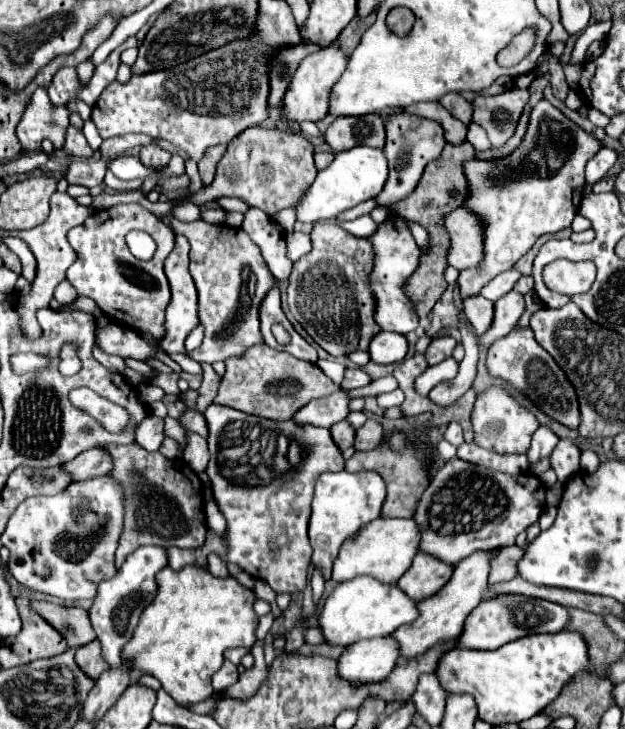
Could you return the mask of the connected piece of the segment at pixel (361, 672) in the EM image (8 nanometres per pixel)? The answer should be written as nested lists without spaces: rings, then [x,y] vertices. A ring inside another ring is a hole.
[[[395,638],[359,640],[345,648],[339,658],[339,676],[347,682],[381,682],[399,662],[399,642]]]

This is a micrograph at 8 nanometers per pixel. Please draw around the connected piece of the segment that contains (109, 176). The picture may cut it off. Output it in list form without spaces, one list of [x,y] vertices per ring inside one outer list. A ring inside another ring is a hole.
[[[107,169],[103,183],[113,190],[132,191],[138,190],[141,187],[143,180],[139,178],[129,181],[119,180],[109,169]]]

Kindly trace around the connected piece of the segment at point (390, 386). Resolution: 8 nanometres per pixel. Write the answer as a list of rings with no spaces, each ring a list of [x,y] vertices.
[[[385,376],[385,378],[377,378],[373,380],[369,386],[363,386],[357,389],[343,389],[344,392],[349,394],[351,399],[369,396],[377,396],[377,394],[383,394],[383,392],[391,392],[397,388],[397,382],[391,378],[391,376]]]

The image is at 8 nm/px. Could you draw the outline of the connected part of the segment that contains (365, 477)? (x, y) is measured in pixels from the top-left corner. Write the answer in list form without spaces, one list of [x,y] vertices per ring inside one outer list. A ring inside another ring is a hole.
[[[369,470],[369,472],[327,472],[321,474],[315,484],[313,496],[313,514],[309,520],[309,540],[313,548],[313,566],[321,570],[323,580],[331,580],[331,566],[339,554],[341,544],[357,534],[361,526],[381,516],[381,506],[385,502],[385,482],[383,478]]]

